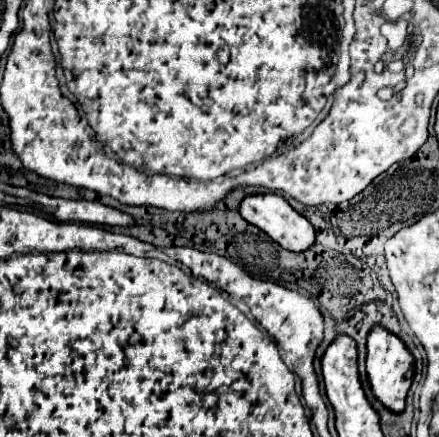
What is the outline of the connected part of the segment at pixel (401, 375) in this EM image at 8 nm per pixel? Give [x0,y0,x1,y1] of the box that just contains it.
[366,325,414,411]

